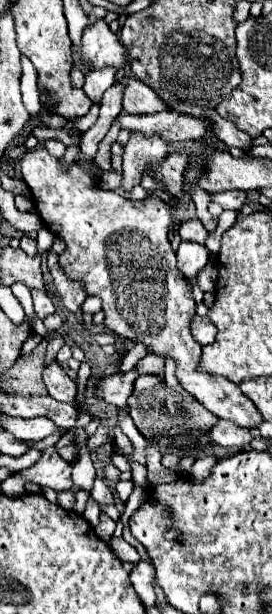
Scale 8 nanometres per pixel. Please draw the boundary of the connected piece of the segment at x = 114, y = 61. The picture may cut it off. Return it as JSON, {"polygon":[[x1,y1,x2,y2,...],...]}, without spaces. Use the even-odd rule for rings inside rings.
{"polygon":[[97,19,97,23,85,27,83,57,93,65,91,69,99,69,105,65,113,65,121,69,127,61,125,47,103,19]]}

